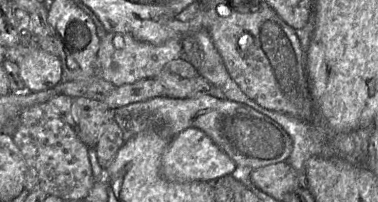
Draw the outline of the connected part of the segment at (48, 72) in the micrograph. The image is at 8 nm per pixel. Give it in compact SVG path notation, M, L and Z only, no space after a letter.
M34 42L30 45L30 51L16 62L20 76L31 92L48 91L63 82L60 57L42 50Z

